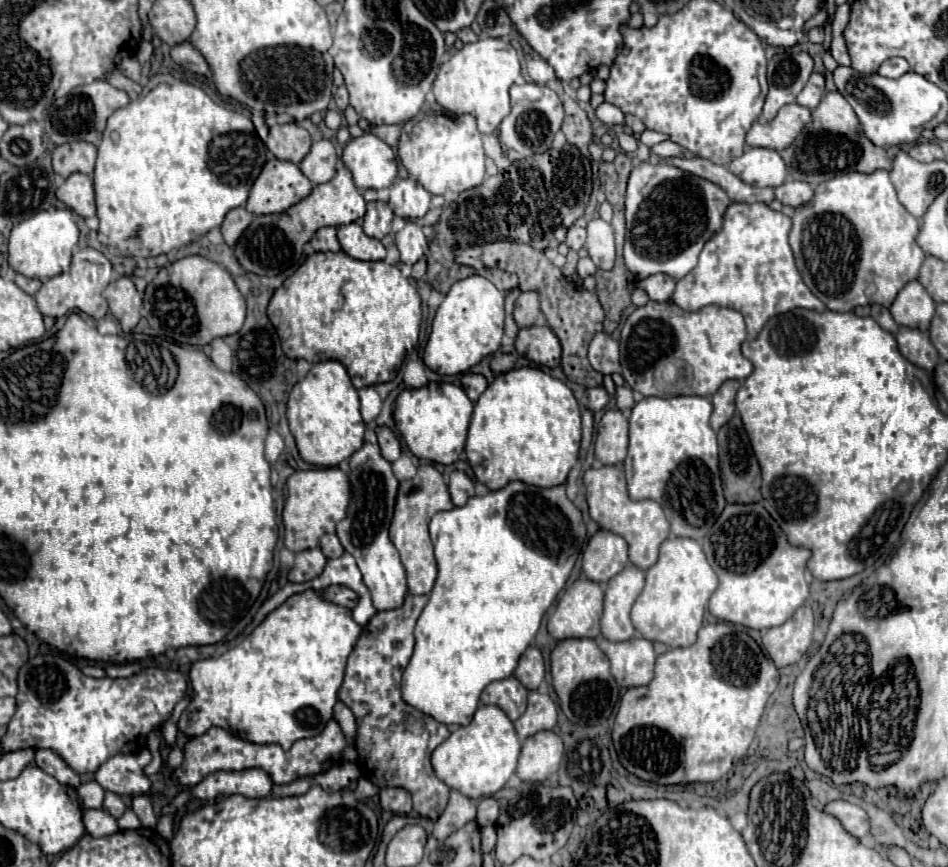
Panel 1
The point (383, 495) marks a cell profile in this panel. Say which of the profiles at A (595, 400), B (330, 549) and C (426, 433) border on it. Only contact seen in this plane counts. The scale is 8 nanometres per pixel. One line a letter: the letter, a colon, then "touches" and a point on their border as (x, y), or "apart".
A: apart
B: touches (340, 541)
C: apart

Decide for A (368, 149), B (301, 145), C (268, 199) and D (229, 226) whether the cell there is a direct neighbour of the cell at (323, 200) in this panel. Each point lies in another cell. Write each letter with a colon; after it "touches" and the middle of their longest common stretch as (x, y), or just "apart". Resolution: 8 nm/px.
A: touches (352, 177)
B: apart
C: touches (288, 207)
D: touches (243, 232)

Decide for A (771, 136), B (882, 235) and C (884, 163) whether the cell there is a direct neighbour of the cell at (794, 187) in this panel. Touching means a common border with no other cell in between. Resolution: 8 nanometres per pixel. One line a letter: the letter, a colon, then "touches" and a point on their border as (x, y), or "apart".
A: apart
B: touches (808, 201)
C: touches (802, 181)

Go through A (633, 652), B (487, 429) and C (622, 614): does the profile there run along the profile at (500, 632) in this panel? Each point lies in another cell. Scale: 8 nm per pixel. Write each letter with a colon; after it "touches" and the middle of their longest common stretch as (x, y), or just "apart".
A: apart
B: touches (526, 483)
C: apart

